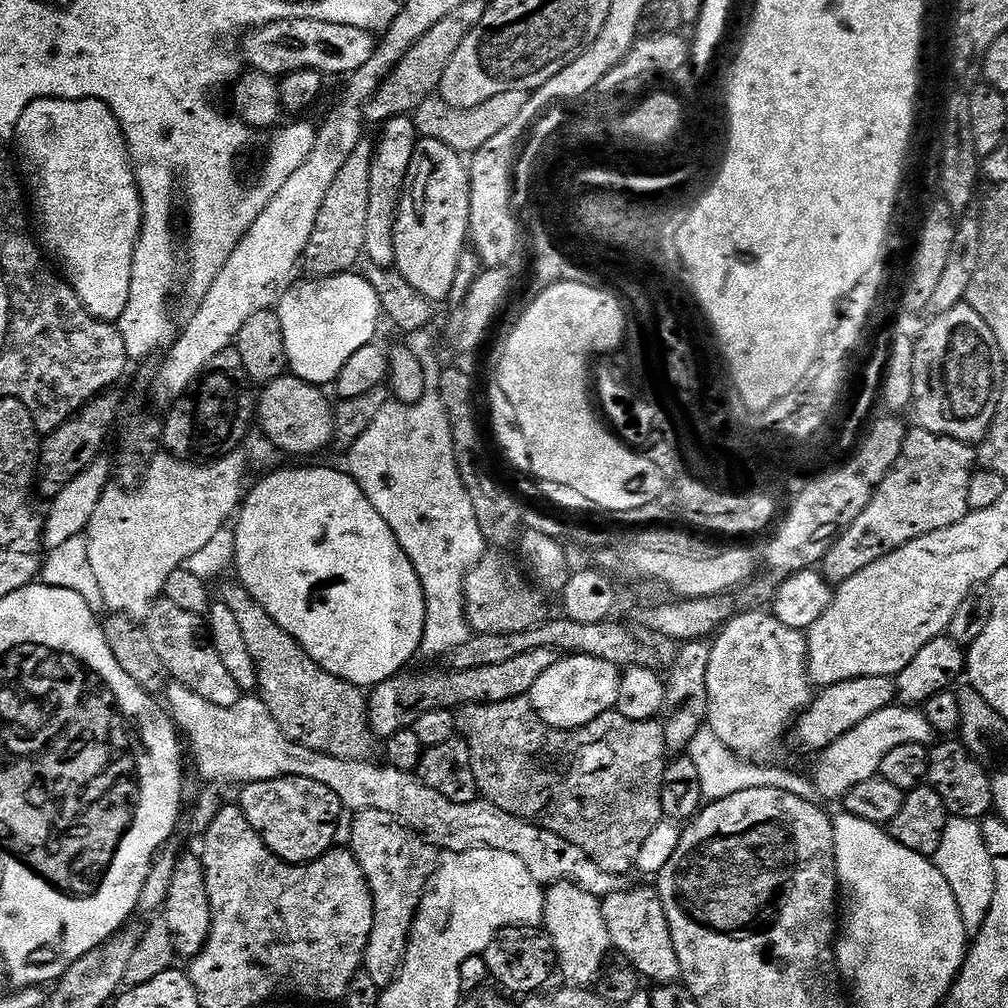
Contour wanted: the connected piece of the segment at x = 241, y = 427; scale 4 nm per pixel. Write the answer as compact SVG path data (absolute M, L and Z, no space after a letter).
M223 354L213 358L212 363L197 377L191 388L167 409L168 416L164 420L164 438L162 448L167 455L177 456L179 460L189 462L211 462L221 460L224 456L237 451L241 447L248 427L254 424L258 412L258 400L252 396L253 385L248 379L248 373L240 366L235 355Z

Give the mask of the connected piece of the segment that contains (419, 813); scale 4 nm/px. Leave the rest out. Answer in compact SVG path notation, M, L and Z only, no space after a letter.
M175 682L167 687L167 696L169 715L185 739L188 738L195 756L194 762L206 782L234 782L236 786L243 786L254 781L273 780L282 776L310 778L331 788L345 809L350 808L352 812L362 809L378 809L388 812L412 831L423 834L436 845L437 849L445 853L465 852L471 848L490 848L514 854L515 857L522 860L531 876L546 886L562 881L582 880L586 874L586 868L590 866L588 855L581 847L574 846L568 840L554 835L552 831L538 827L531 821L508 814L500 807L487 803L483 799L475 800L472 804L450 802L450 798L442 798L442 794L427 788L419 778L414 778L411 772L400 772L389 764L378 766L372 760L334 758L332 755L312 751L294 742L285 735L283 728L278 726L278 722L274 721L274 716L270 714L264 700L258 696L245 695L234 706L214 706L200 695L194 694L189 688Z

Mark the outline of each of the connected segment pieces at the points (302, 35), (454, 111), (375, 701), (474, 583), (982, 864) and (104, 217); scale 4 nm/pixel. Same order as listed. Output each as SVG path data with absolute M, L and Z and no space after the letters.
M294 18L293 20L279 20L270 22L261 28L254 28L243 33L244 48L242 44L242 56L249 69L257 72L265 72L277 78L283 78L297 72L313 68L316 72L324 73L325 77L340 76L357 72L376 53L377 37L373 33L356 26L340 25L338 22L320 22L314 18Z
M507 92L482 102L479 108L455 108L439 98L422 101L414 113L416 131L423 139L440 140L461 154L475 154L487 145L488 140L505 129L506 124L522 110L525 93Z
M552 648L527 650L510 662L494 666L480 666L478 669L445 670L446 672L412 672L405 670L371 689L368 696L368 723L381 724L388 736L406 730L404 725L404 700L469 700L471 704L497 704L507 700L527 697L534 682L550 670L558 659L558 652Z
M504 550L489 551L468 572L464 583L464 601L468 607L468 622L477 633L526 631L549 619L550 613L543 600L545 597L534 587L525 569L520 569L508 555Z
M949 819L934 863L936 869L946 878L946 882L950 882L950 890L954 890L954 898L958 902L958 910L962 914L962 922L969 937L976 937L986 922L996 889L996 875L984 841L983 827L974 820Z
M49 98L47 100L35 100L26 106L22 118L18 118L14 141L16 140L16 152L20 155L20 164L24 167L24 176L28 179L28 188L32 191L30 208L34 213L34 228L38 233L39 243L43 251L56 259L55 267L62 273L73 290L78 294L80 301L86 306L86 310L97 320L109 322L119 321L120 316L126 310L126 302L130 298L130 282L132 281L132 259L136 243L140 237L140 227L144 221L144 211L140 201L140 189L136 186L136 169L132 158L128 154L128 144L124 140L124 131L120 129L118 118L100 100L59 100Z

